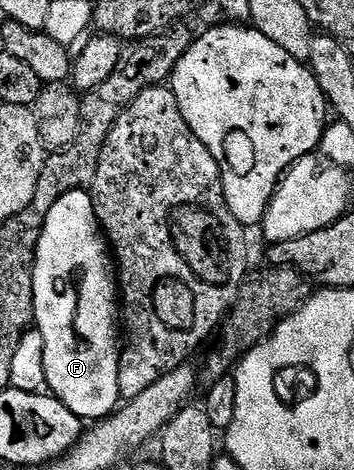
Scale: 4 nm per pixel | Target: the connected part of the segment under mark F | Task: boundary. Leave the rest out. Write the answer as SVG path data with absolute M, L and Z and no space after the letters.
M87 189L66 192L50 208L42 236L36 245L36 263L32 266L34 288L35 329L42 332L46 344L47 389L70 412L80 419L103 420L121 405L118 388L121 343L116 343L118 334L118 278L114 273L114 258L109 243L96 218L91 193Z

